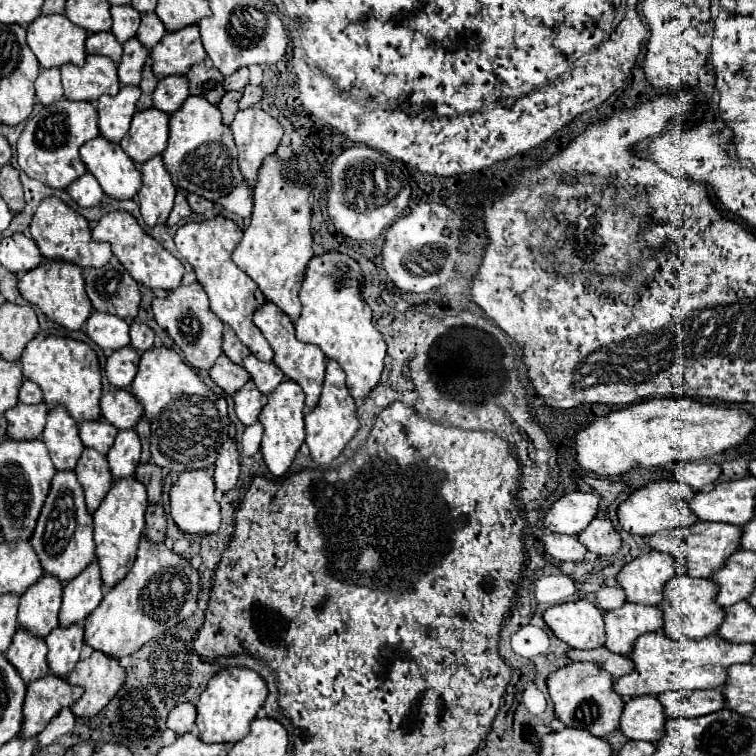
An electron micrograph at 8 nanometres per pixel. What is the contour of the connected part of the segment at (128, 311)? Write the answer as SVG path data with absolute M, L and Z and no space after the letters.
M112 257L104 267L84 269L84 281L94 309L102 313L114 313L124 319L138 315L138 283L116 257Z

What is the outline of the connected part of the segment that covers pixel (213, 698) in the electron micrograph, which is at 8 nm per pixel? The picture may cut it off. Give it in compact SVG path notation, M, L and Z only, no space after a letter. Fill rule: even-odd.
M226 667L220 673L216 673L206 689L202 691L196 709L196 725L198 725L198 737L204 743L236 743L246 735L250 729L250 721L258 715L260 707L264 705L268 695L266 681L248 667Z

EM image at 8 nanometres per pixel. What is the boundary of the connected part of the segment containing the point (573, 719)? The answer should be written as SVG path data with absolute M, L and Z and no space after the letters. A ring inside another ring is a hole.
M570 663L548 677L548 693L554 701L556 717L568 727L588 729L596 737L606 737L620 725L624 699L614 691L614 677L594 663Z

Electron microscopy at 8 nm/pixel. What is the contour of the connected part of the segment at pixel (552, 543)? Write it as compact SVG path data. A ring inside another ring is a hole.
M544 533L544 547L556 561L584 561L588 549L578 541L574 535L560 535L560 533Z

